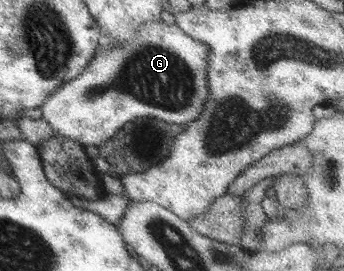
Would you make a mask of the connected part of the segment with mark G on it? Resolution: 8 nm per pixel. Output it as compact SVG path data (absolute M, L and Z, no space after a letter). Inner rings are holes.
M156 20L142 23L138 35L130 41L114 45L102 43L83 73L58 87L58 91L41 105L40 117L62 136L84 146L91 144L100 147L117 129L135 117L157 117L177 125L191 123L201 115L207 100L208 47L181 31L179 26Z

